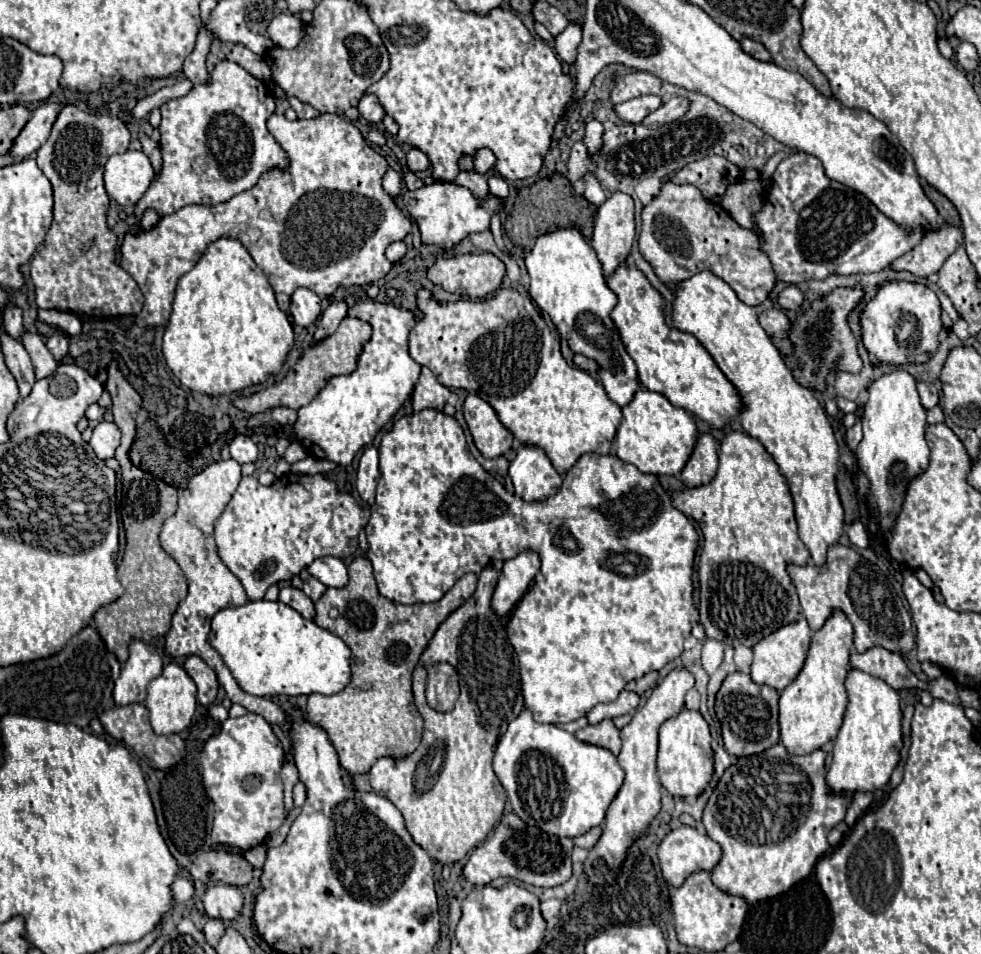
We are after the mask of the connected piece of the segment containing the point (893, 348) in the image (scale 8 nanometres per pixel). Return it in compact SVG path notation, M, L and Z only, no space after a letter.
M912 282L886 284L860 316L862 342L866 350L884 364L902 366L908 362L928 362L938 348L938 334L942 330L940 314L940 302L928 286Z

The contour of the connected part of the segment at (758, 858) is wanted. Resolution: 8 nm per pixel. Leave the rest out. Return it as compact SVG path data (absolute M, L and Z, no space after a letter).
M776 744L758 756L740 758L724 772L702 818L708 836L722 848L722 858L712 870L714 886L754 904L790 890L814 870L816 862L830 850L826 834L844 820L850 804L850 796L836 796L828 790L824 780L824 760L826 754L822 750L814 750L808 756L792 756L782 744Z

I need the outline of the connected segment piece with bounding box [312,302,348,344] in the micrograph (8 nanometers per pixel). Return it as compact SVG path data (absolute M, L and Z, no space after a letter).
M332 302L332 304L324 310L324 314L322 314L322 320L320 320L318 328L316 328L316 334L314 334L312 344L318 344L320 340L332 336L332 334L336 332L336 328L338 328L340 320L346 316L346 312L348 312L346 302Z

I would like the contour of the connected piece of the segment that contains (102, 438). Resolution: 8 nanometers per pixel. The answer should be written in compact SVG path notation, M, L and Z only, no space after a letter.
M98 422L94 432L92 432L92 438L90 438L90 446L94 450L94 454L100 458L100 460L106 460L106 458L114 458L114 452L120 444L120 428L114 424L114 422Z

